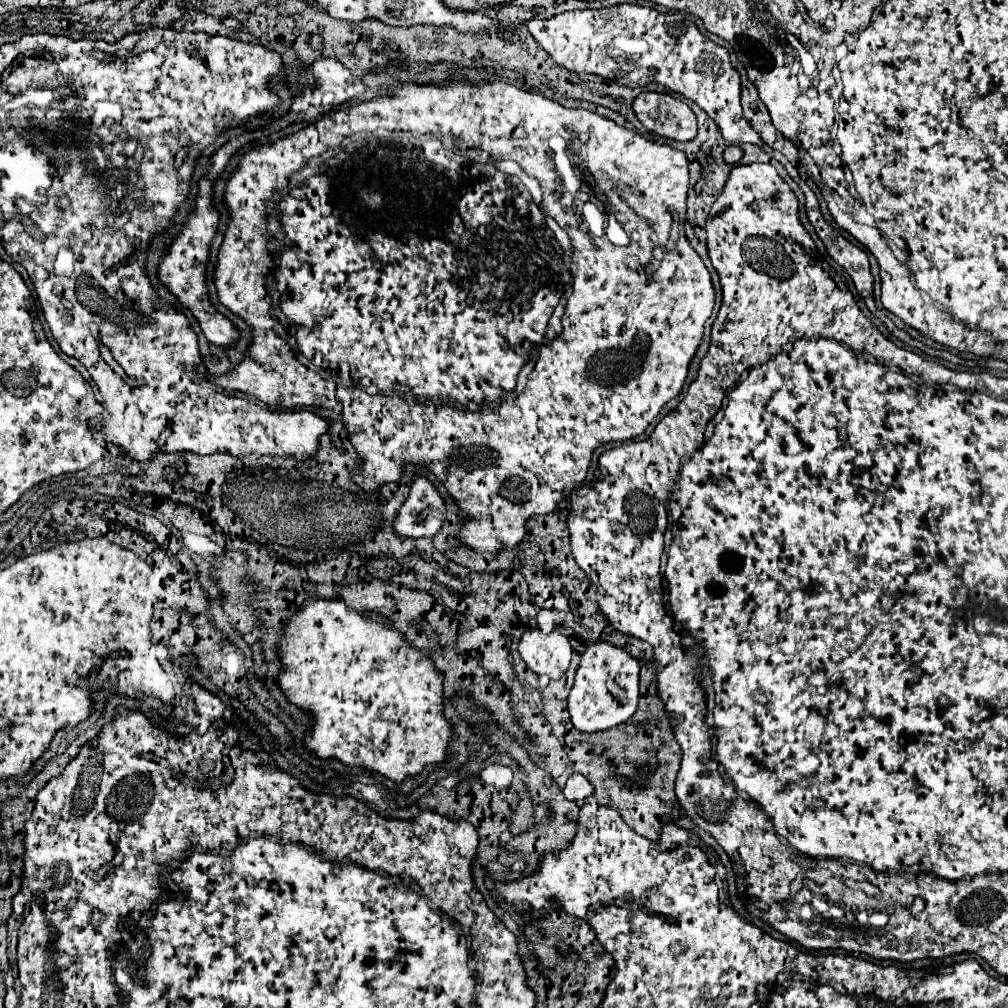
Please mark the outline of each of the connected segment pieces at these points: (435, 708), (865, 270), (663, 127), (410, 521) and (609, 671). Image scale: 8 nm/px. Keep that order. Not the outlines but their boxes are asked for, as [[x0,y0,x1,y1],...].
[[278,600,450,782],[808,206,874,296],[632,92,696,142],[394,474,446,538],[568,642,640,732]]

